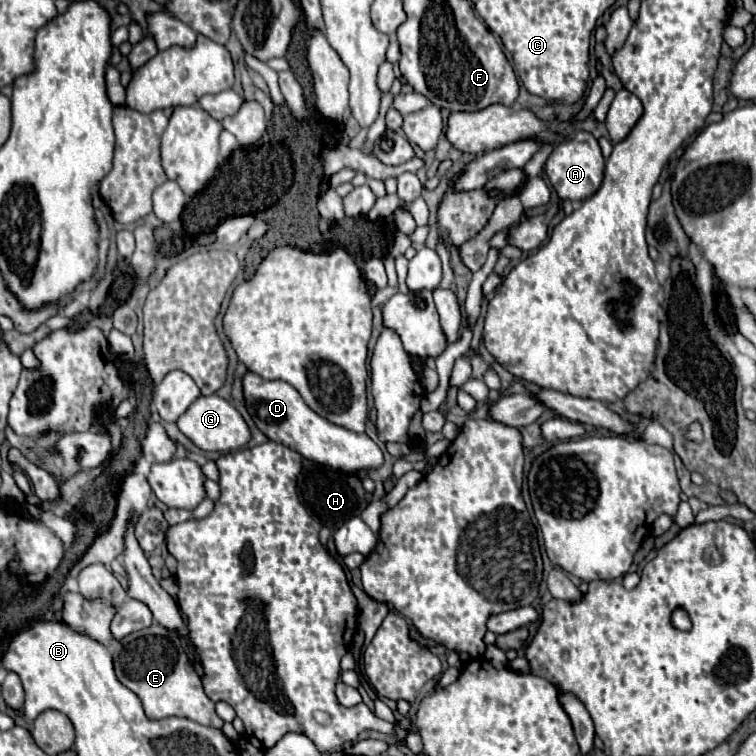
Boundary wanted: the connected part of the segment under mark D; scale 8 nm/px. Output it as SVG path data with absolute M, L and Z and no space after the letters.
M247 372L243 376L243 400L249 416L269 440L299 452L303 458L345 472L369 470L383 464L379 446L367 434L357 434L327 422L303 402L299 392L291 384L283 380L265 380L255 372Z

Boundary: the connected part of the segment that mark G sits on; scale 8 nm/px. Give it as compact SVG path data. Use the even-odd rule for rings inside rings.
M211 394L211 396L199 396L189 410L177 420L179 430L201 450L205 452L233 452L245 446L251 438L249 428L241 414L223 398Z

